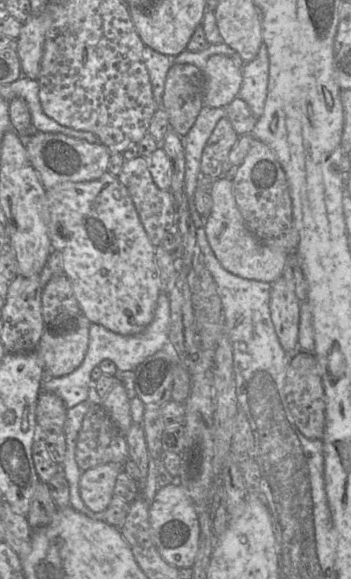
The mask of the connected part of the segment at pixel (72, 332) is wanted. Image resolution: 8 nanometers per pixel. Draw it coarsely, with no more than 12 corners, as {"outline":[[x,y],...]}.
{"outline":[[90,325],[45,327],[37,348],[45,373],[62,377],[80,366]]}

